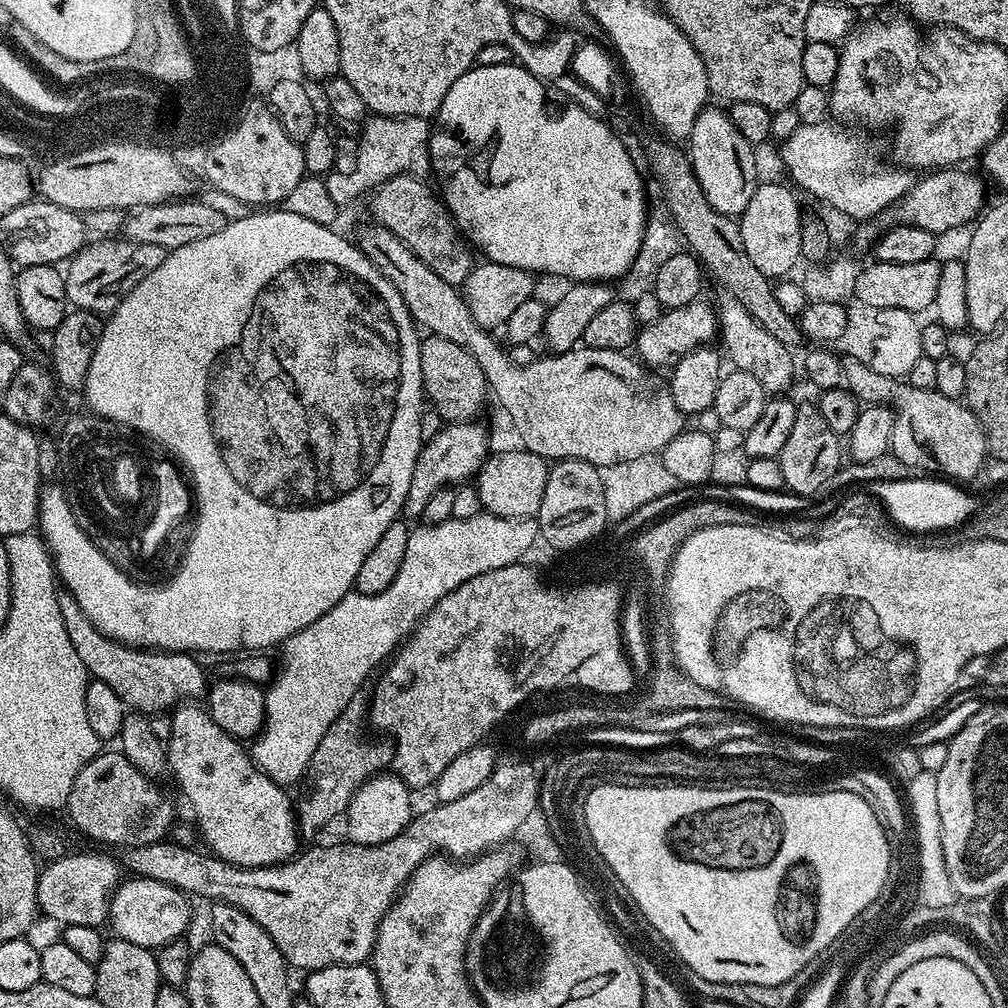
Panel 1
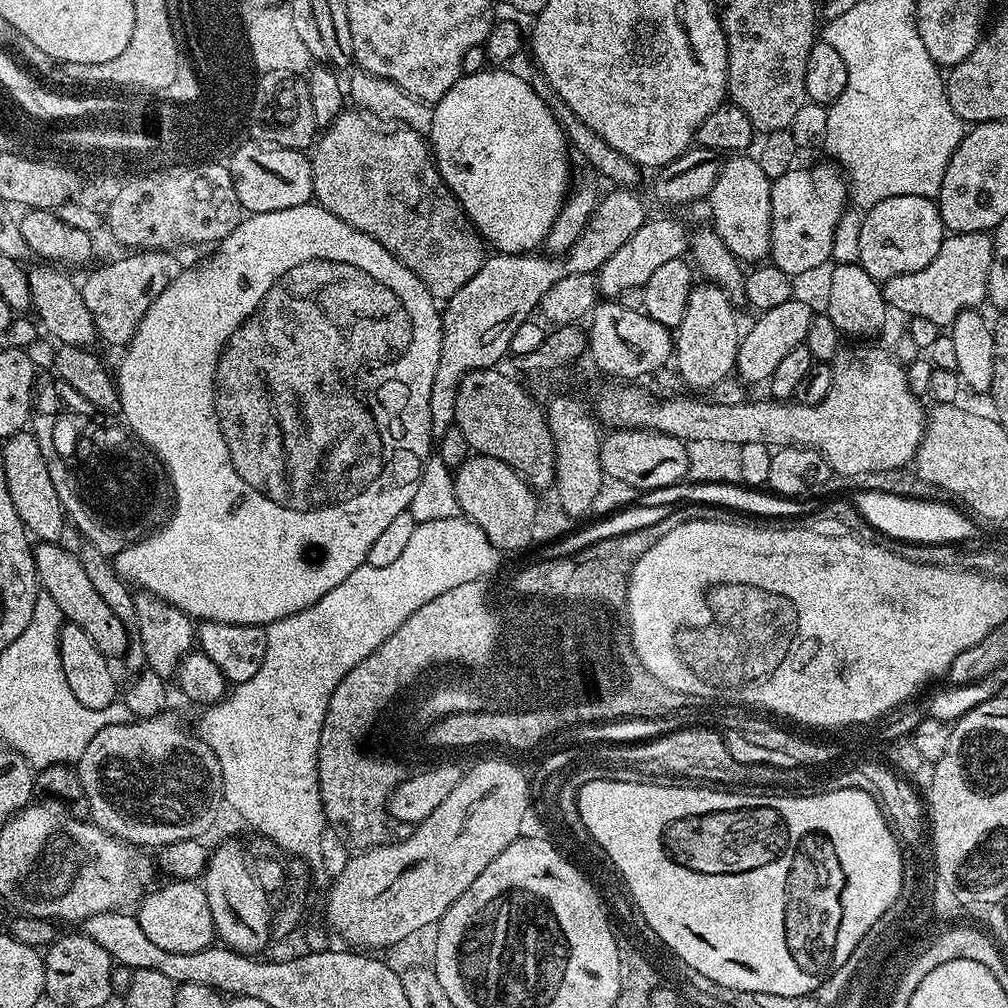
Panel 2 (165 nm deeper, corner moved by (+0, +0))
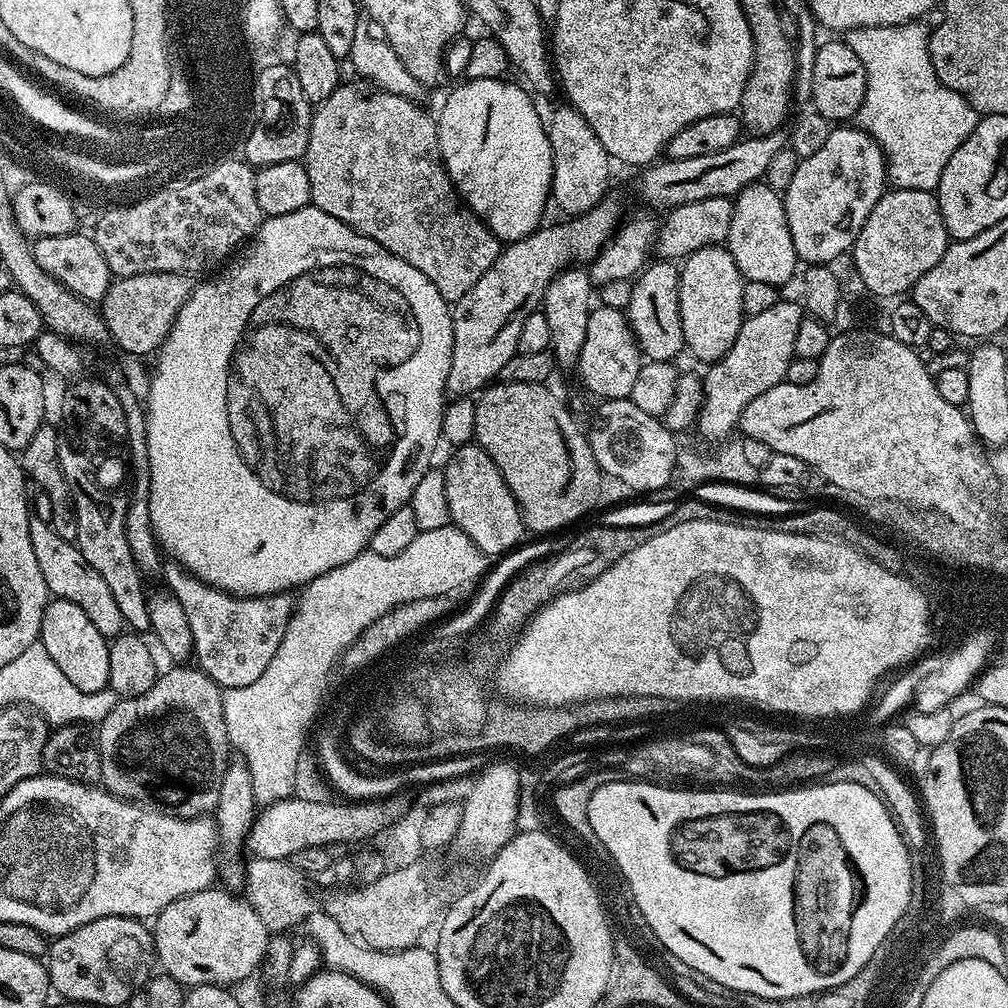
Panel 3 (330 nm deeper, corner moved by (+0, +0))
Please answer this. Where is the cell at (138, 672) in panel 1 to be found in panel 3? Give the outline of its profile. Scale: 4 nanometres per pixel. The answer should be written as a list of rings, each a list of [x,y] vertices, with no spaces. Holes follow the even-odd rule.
[[[36,515],[31,517],[30,546],[34,546],[34,558],[38,558],[38,566],[42,566],[42,578],[46,578],[46,586],[55,599],[74,602],[74,606],[80,607],[90,617],[90,622],[94,622],[98,634],[105,638],[115,638],[125,631],[122,610],[118,610],[114,592],[108,589],[102,574],[98,574],[98,570],[94,570],[94,566],[82,558],[80,549],[73,541],[59,536],[45,517],[44,520]]]

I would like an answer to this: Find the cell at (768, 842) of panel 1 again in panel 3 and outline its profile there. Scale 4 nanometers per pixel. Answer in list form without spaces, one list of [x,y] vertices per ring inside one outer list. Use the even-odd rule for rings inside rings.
[[[625,778],[625,779],[622,779],[622,780],[620,780],[620,781],[614,781],[614,782],[610,782],[610,783],[609,783],[609,784],[606,784],[606,783],[601,783],[601,784],[600,784],[600,785],[599,785],[599,786],[596,786],[596,787],[595,787],[595,788],[594,788],[594,789],[593,789],[593,796],[592,796],[592,797],[591,797],[591,798],[590,798],[590,800],[589,800],[589,806],[588,806],[588,814],[589,814],[589,824],[590,824],[590,826],[591,826],[591,827],[592,827],[592,831],[593,831],[593,832],[595,832],[595,833],[596,833],[596,835],[597,835],[597,836],[598,836],[598,838],[603,838],[603,839],[604,839],[604,843],[605,843],[605,844],[608,844],[608,848],[610,848],[610,849],[612,849],[612,852],[614,852],[614,853],[615,853],[615,855],[616,855],[616,858],[617,858],[617,859],[618,859],[618,860],[619,860],[619,861],[620,861],[620,864],[623,864],[623,867],[622,867],[622,871],[623,871],[623,873],[624,873],[624,875],[626,875],[626,876],[627,876],[627,877],[629,877],[629,878],[630,878],[630,879],[631,879],[631,882],[632,882],[632,887],[633,887],[633,888],[634,888],[634,889],[635,889],[635,892],[636,892],[636,896],[638,896],[638,897],[639,897],[639,907],[642,907],[642,909],[644,909],[644,912],[646,912],[646,913],[647,913],[647,915],[648,915],[648,920],[651,920],[651,922],[652,922],[652,924],[653,924],[653,928],[656,928],[656,930],[657,930],[657,932],[659,932],[659,933],[660,933],[660,937],[661,937],[661,940],[664,940],[664,943],[666,943],[666,944],[668,944],[668,947],[670,947],[670,948],[672,948],[672,950],[671,950],[671,951],[670,951],[670,953],[671,953],[671,954],[674,954],[674,956],[675,956],[675,957],[677,957],[677,958],[680,958],[680,959],[681,959],[681,960],[682,960],[682,962],[684,962],[684,963],[685,963],[685,964],[686,964],[686,966],[688,966],[688,967],[690,967],[690,968],[692,968],[692,969],[693,969],[693,970],[694,970],[694,971],[698,971],[698,972],[699,972],[699,973],[703,973],[703,974],[706,974],[706,976],[707,976],[707,977],[709,977],[709,978],[714,978],[714,980],[715,980],[715,981],[716,981],[716,982],[718,982],[718,983],[721,983],[721,984],[722,984],[722,986],[724,986],[724,987],[726,987],[726,988],[728,988],[728,989],[729,989],[729,990],[731,990],[731,991],[732,991],[732,992],[733,992],[733,993],[736,993],[736,994],[741,994],[741,993],[744,993],[744,994],[746,994],[746,995],[748,995],[748,996],[750,996],[750,997],[751,997],[751,998],[757,998],[757,996],[761,996],[761,998],[762,998],[762,999],[764,999],[764,1000],[785,1000],[785,1002],[791,1002],[791,1001],[792,1001],[792,1000],[793,1000],[793,999],[795,999],[795,998],[796,998],[796,997],[797,997],[797,996],[801,996],[801,995],[802,995],[802,994],[810,994],[810,993],[811,993],[811,992],[826,992],[826,991],[828,991],[828,989],[830,989],[830,988],[838,988],[838,987],[840,987],[840,986],[842,986],[842,982],[850,982],[850,978],[854,978],[854,974],[858,974],[858,973],[859,973],[859,972],[860,972],[860,971],[861,971],[861,970],[862,970],[862,968],[863,968],[863,967],[864,967],[864,965],[866,965],[866,962],[869,962],[869,960],[870,960],[870,956],[871,956],[871,955],[872,955],[872,954],[874,954],[874,950],[877,950],[877,948],[878,948],[878,946],[880,946],[880,945],[882,945],[882,940],[883,940],[883,939],[884,939],[884,938],[886,938],[886,936],[887,936],[887,935],[888,935],[888,934],[890,934],[890,930],[893,930],[893,928],[894,928],[894,924],[895,924],[895,923],[896,923],[896,922],[898,922],[898,920],[899,920],[899,919],[900,919],[900,917],[901,917],[901,916],[902,916],[902,914],[903,914],[903,911],[904,911],[904,910],[906,910],[906,906],[907,906],[907,903],[908,903],[908,902],[910,902],[910,894],[911,894],[911,859],[910,859],[910,857],[908,857],[908,847],[907,847],[907,845],[906,845],[906,844],[905,844],[905,841],[904,841],[904,838],[903,838],[903,836],[902,836],[902,835],[901,835],[901,831],[900,831],[900,829],[899,829],[899,827],[898,827],[898,825],[897,825],[897,823],[896,823],[896,821],[895,821],[895,820],[894,820],[894,819],[893,819],[893,817],[892,817],[892,813],[891,813],[891,812],[889,812],[889,809],[888,809],[888,806],[887,806],[887,805],[886,805],[886,804],[885,804],[885,803],[884,803],[884,801],[883,801],[883,800],[880,800],[880,799],[878,799],[878,798],[877,798],[877,797],[876,797],[876,796],[875,796],[875,794],[874,794],[874,793],[871,793],[871,792],[870,792],[870,790],[868,790],[868,789],[867,789],[867,787],[866,787],[866,786],[864,786],[864,785],[860,785],[860,784],[855,784],[855,786],[846,786],[846,780],[836,780],[836,781],[835,781],[835,782],[816,782],[816,783],[813,783],[813,784],[812,784],[812,785],[811,785],[811,786],[797,786],[797,787],[795,787],[795,788],[790,788],[790,789],[787,789],[787,790],[764,790],[764,791],[768,791],[768,792],[760,792],[760,793],[758,793],[758,794],[757,794],[757,796],[756,796],[756,797],[754,797],[754,796],[747,796],[747,794],[746,794],[746,793],[744,793],[744,792],[732,792],[732,791],[736,791],[736,790],[708,790],[708,791],[712,791],[712,792],[679,792],[679,790],[678,790],[678,789],[676,789],[676,788],[663,788],[663,786],[662,786],[662,785],[660,785],[660,784],[640,784],[640,783],[644,783],[644,782],[637,782],[637,781],[636,781],[636,780],[635,780],[635,779],[632,779],[632,778]]]

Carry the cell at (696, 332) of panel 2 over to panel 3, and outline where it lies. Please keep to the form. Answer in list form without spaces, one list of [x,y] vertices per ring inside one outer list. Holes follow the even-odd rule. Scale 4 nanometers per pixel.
[[[709,246],[690,253],[679,265],[680,317],[685,349],[700,360],[721,360],[734,346],[738,330],[746,319],[742,310],[744,277],[724,246]]]

